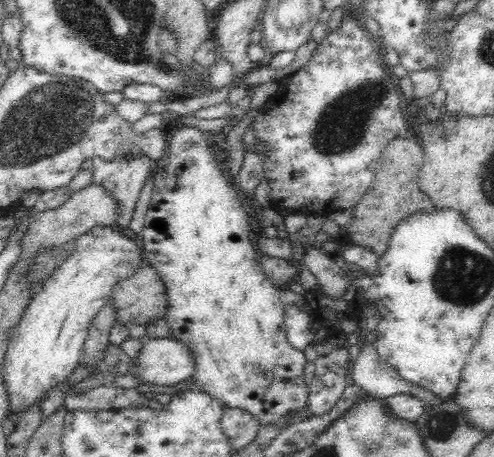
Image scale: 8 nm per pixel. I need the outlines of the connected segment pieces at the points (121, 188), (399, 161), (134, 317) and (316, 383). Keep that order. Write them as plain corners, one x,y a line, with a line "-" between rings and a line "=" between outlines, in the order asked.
141,150
136,155
126,154
112,161
98,157
92,158
92,161
94,161
92,183
112,191
120,209
116,225
126,228
130,224
134,206
152,171
154,161
=
411,133
408,137
396,137
385,147
376,169
376,176
369,190
353,207
353,220
343,230
349,240
358,246
366,246
380,258
388,249
394,227
402,218
421,210
434,210
434,203
418,183
419,170
424,160
424,148
418,137
=
145,264
130,278
120,280
115,286
110,299
115,306
118,322
130,327
165,318
169,305
167,290
157,272
=
345,346
337,347
326,355
319,356
314,363
313,381
307,397
312,414
322,414
334,405
346,386
346,362
348,350

